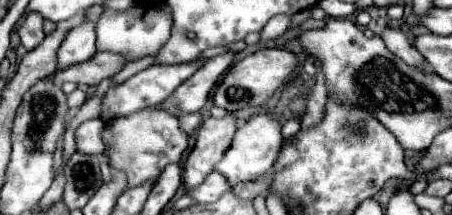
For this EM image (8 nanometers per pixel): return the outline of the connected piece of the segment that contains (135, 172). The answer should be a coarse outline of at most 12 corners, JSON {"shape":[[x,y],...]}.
{"shape":[[158,106],[104,130],[128,188],[178,162],[190,136]]}

